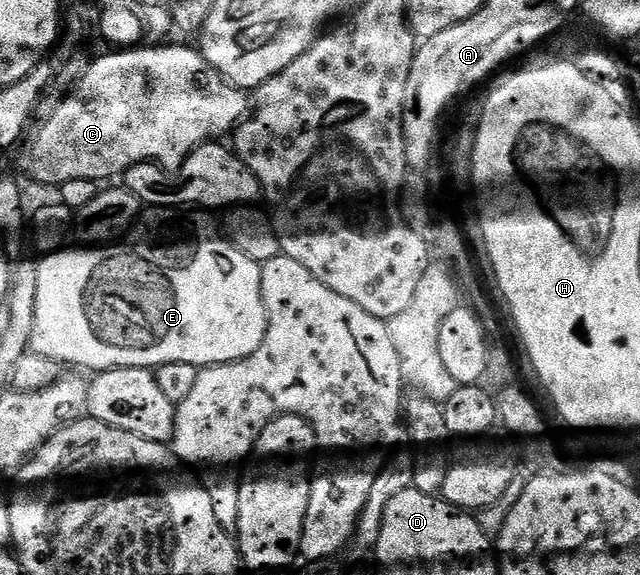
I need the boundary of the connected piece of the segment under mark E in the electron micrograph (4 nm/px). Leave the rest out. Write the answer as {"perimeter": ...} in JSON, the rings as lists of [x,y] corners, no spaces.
{"perimeter":[[[160,208],[148,213],[143,215],[142,221],[135,227],[136,234],[140,237],[137,242],[124,242],[121,246],[104,244],[99,248],[80,248],[84,250],[60,250],[57,254],[48,254],[41,260],[40,267],[36,270],[36,284],[34,283],[33,312],[35,318],[30,345],[31,353],[41,354],[50,360],[58,360],[61,364],[68,365],[69,362],[72,366],[85,366],[86,369],[92,370],[91,372],[99,372],[116,370],[120,366],[155,368],[162,364],[174,364],[175,362],[194,364],[197,368],[217,366],[223,362],[237,362],[248,358],[259,348],[268,327],[268,313],[264,307],[260,287],[261,263],[251,262],[241,250],[237,250],[232,245],[223,233],[220,235],[208,223],[207,213],[185,212],[180,208]]]}

